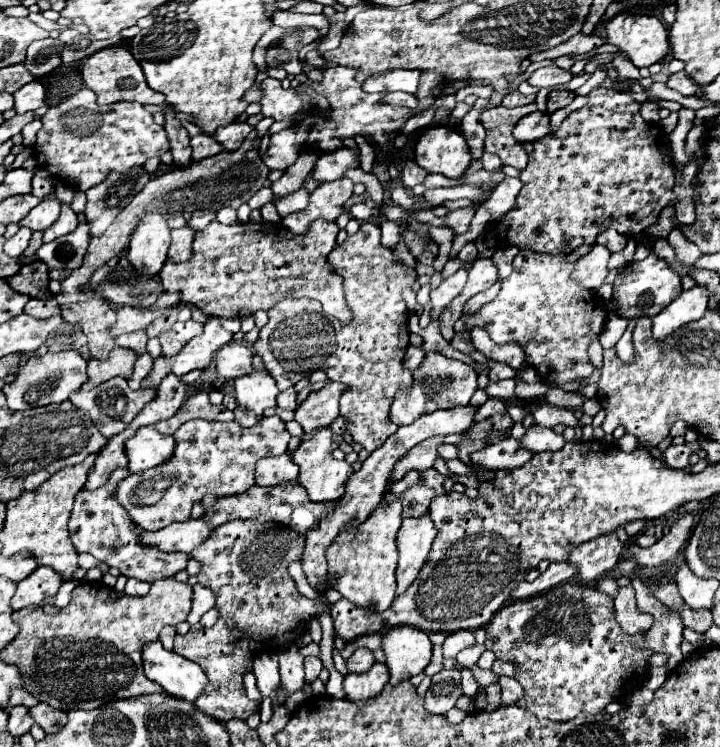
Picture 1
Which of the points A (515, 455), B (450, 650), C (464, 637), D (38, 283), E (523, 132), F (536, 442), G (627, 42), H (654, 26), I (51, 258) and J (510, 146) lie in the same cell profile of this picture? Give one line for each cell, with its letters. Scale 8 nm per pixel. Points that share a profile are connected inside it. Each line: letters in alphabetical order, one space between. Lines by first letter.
A
B C
D
E
F
G H
I
J

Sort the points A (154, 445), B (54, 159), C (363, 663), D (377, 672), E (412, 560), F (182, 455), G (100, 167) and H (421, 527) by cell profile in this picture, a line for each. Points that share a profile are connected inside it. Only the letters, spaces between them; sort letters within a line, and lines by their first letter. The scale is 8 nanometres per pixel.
A
B G
C
D
E H
F

